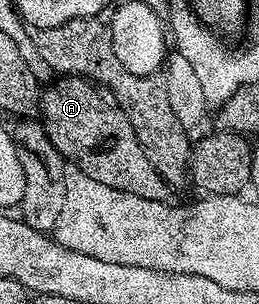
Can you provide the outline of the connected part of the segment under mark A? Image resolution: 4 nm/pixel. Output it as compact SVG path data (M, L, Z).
M65 75L58 81L61 82L54 89L44 90L39 106L39 120L47 131L47 139L51 139L51 143L66 162L80 172L91 175L95 183L115 187L115 191L127 191L131 195L139 195L139 199L168 202L171 186L161 178L159 171L155 171L151 159L147 159L127 115L117 106L115 95L110 89L104 89L96 81L90 81L88 77Z

